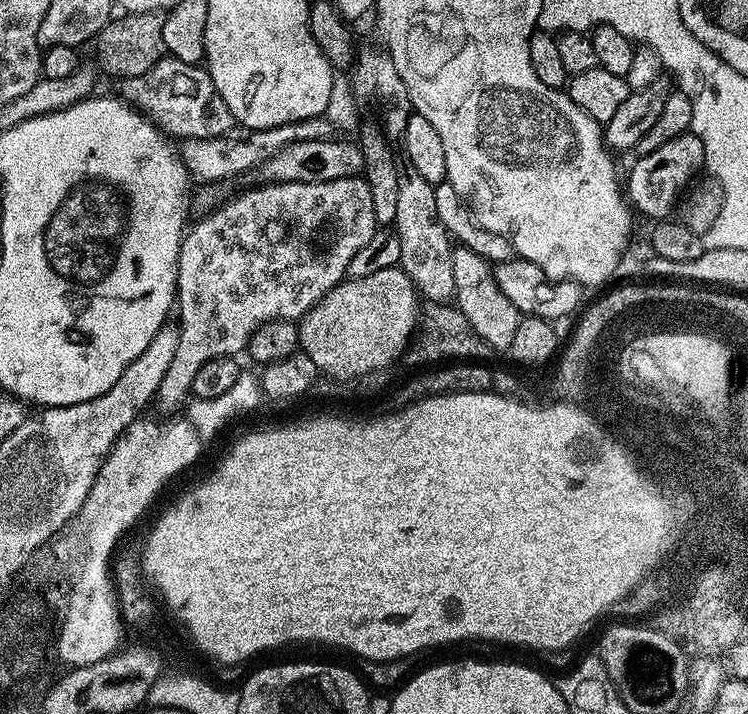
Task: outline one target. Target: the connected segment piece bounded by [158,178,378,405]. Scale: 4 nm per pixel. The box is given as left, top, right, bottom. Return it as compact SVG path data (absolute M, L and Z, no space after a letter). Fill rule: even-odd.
M363 178L318 182L317 184L261 183L256 187L260 188L248 188L241 196L236 196L233 200L225 199L215 211L200 218L196 225L193 223L187 229L184 241L180 244L178 278L176 279L178 312L180 308L180 320L178 319L180 337L178 338L178 350L174 352L174 362L170 362L170 370L166 370L166 375L162 377L162 386L158 393L159 403L181 403L180 405L183 405L186 397L192 391L194 374L198 374L198 370L202 370L202 366L206 366L206 362L210 358L218 358L219 356L239 357L247 349L252 335L262 325L271 324L273 320L296 322L303 318L335 284L339 284L348 276L347 266L350 265L350 260L370 242L372 236L378 231L378 225L374 218L374 202L370 202L368 181Z

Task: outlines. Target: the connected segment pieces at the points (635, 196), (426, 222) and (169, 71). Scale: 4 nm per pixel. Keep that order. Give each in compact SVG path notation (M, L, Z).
M691 131L670 138L670 142L662 142L662 146L658 146L658 150L643 153L639 158L641 160L628 172L626 196L635 211L637 208L644 216L660 216L656 218L667 217L671 213L668 211L675 204L677 207L682 193L693 183L692 175L699 168L705 167L704 147L699 136Z
M407 158L398 163L398 214L394 233L400 240L399 267L414 281L425 301L451 301L456 294L454 286L454 244L446 229L440 224L438 208L434 206L435 187L414 170Z
M168 54L150 66L146 74L121 79L119 84L119 95L169 137L180 140L218 138L233 131L234 121L230 110L217 94L207 67L200 64L187 64Z

